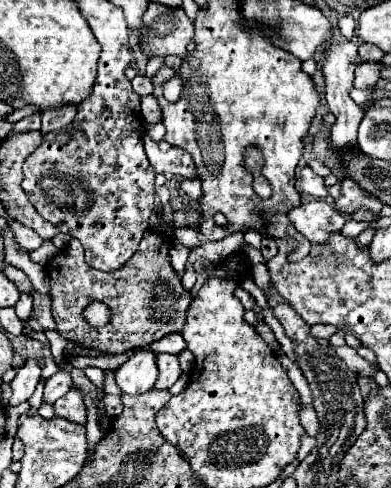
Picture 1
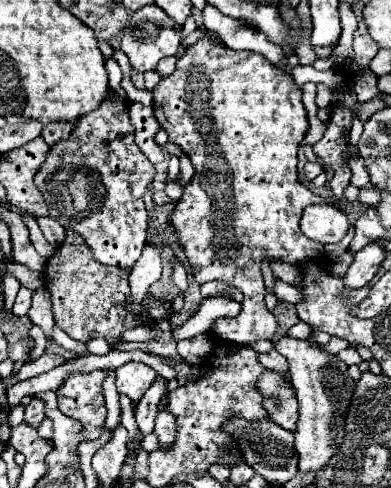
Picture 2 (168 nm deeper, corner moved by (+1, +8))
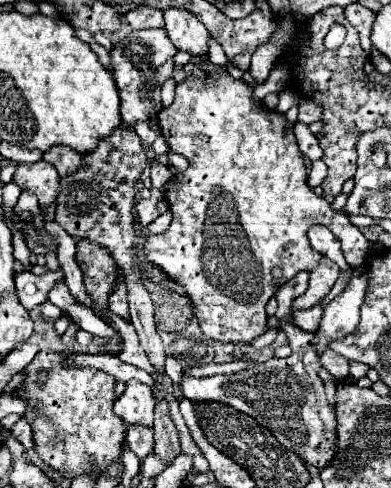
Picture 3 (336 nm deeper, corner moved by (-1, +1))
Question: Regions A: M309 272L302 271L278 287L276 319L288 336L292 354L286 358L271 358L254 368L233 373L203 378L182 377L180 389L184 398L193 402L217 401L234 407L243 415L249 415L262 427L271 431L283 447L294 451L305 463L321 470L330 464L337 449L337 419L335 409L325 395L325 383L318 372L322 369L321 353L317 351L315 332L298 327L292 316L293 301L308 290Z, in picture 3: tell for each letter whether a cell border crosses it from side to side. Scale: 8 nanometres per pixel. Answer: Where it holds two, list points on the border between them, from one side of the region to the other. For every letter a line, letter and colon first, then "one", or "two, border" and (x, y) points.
A: one

